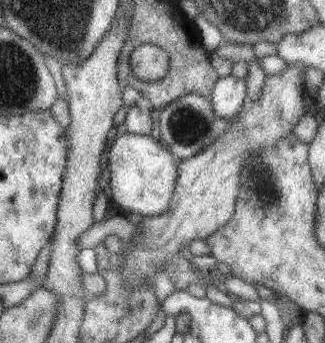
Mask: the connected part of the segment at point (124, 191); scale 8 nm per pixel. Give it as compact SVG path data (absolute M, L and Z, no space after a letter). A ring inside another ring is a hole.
M118 134L109 144L106 167L109 168L108 200L118 204L129 213L138 214L141 218L154 217L164 213L176 184L177 163L169 150L164 150L150 135Z

